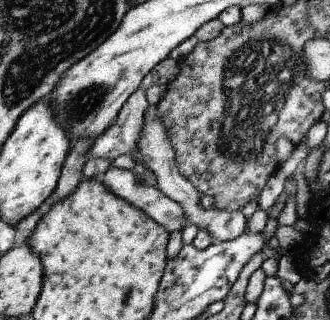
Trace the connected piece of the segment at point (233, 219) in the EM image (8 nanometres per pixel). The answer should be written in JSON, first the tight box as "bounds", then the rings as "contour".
{"bounds":[135,104,246,242],"contour":[[[156,104],[147,105],[142,116],[142,127],[140,135],[135,143],[136,163],[141,164],[148,170],[151,170],[155,176],[155,187],[159,189],[168,199],[174,200],[184,210],[184,217],[187,225],[193,224],[198,229],[206,230],[213,242],[228,241],[238,237],[246,232],[245,216],[239,211],[220,211],[219,209],[209,206],[203,196],[201,196],[196,188],[193,188],[186,178],[178,173],[174,161],[174,150],[170,140],[167,138],[165,127],[161,124]]]}

